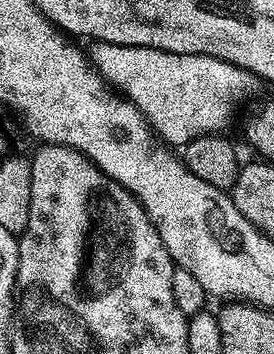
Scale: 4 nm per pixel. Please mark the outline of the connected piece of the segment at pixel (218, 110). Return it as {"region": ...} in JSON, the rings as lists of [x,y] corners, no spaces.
{"region":[[[92,42],[89,47],[89,58],[112,88],[130,99],[136,109],[147,118],[156,136],[175,149],[181,149],[186,143],[202,135],[222,132],[223,126],[231,119],[235,98],[249,82],[247,72],[237,65],[208,55],[178,55],[152,47]]]}

